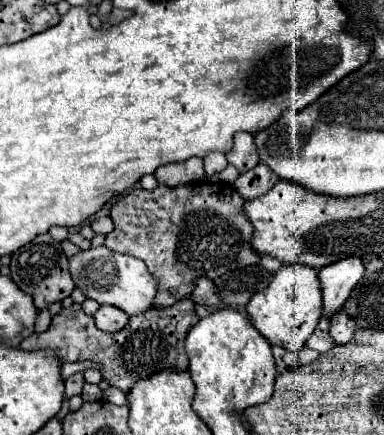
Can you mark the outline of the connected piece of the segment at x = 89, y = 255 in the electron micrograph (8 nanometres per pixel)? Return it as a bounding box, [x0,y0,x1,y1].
[70,246,156,316]

